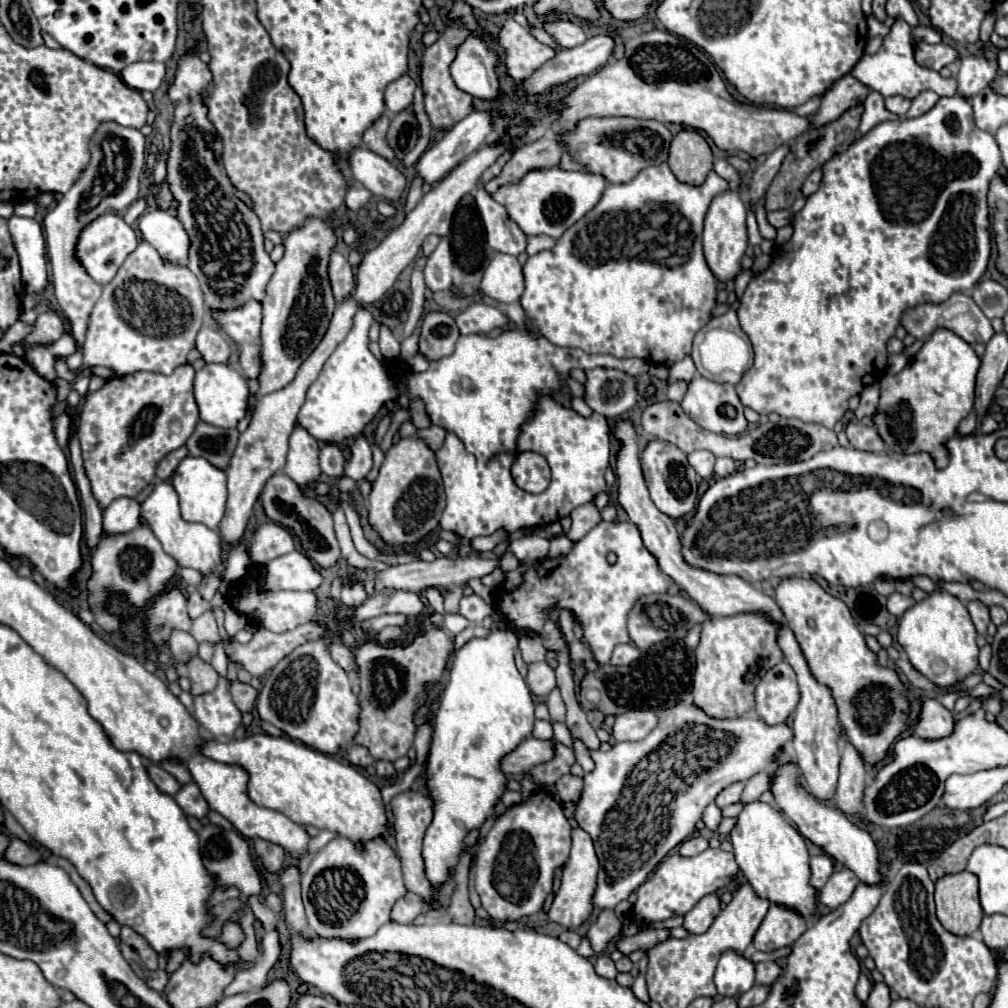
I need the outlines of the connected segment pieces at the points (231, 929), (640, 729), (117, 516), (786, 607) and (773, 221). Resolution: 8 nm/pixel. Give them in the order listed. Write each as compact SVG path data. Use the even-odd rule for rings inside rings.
M226 921L224 927L222 927L222 933L220 933L216 939L218 939L222 945L226 945L228 949L234 949L234 951L236 951L236 949L242 945L244 937L246 937L246 933L244 933L240 921Z
M626 711L616 717L612 737L616 741L640 741L656 725L656 715L652 711Z
M120 497L104 509L104 531L126 533L140 525L140 503L130 497Z
M782 579L776 587L776 601L786 615L788 627L808 661L816 681L826 685L838 707L838 721L848 741L858 749L864 763L876 765L888 757L894 741L908 729L908 689L894 669L878 665L878 655L866 645L850 609L828 595L812 579Z
M768 211L766 217L768 217L768 223L772 227L776 227L776 229L780 229L780 227L790 223L790 211Z

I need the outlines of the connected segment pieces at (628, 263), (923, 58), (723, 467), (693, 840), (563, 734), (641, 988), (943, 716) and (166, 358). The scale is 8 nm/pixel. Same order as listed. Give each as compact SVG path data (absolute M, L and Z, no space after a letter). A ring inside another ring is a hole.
M666 163L642 169L642 173L638 173L630 183L608 185L602 199L598 201L598 205L590 213L586 213L578 223L574 223L570 229L566 229L564 235L560 239L556 239L554 249L540 251L540 253L528 257L526 265L522 267L526 289L520 297L520 305L526 313L526 319L532 321L532 325L542 333L542 337L546 337L552 345L560 345L560 347L578 347L586 353L608 353L618 359L638 357L652 365L672 365L672 363L688 357L690 349L692 349L694 335L698 333L698 329L702 329L702 325L706 325L712 319L712 309L716 309L716 305L718 305L716 303L716 297L718 297L716 277L710 271L710 267L706 265L706 259L702 253L702 223L704 223L704 215L710 207L712 197L716 193L722 193L726 187L728 187L728 181L718 177L714 171L710 171L710 175L706 177L706 181L700 187L680 183L672 175L672 171Z
M916 43L916 61L920 65L926 65L930 69L940 71L942 67L954 63L960 59L960 53L946 43L938 43L938 45L928 45L928 43Z
M728 457L716 459L716 467L714 467L714 475L716 477L726 477L726 475L730 475L734 471L736 471L736 465L734 465L732 459L728 459Z
M694 835L694 837L690 837L688 841L684 841L680 845L678 853L684 855L684 857L692 857L692 855L698 855L698 853L702 853L706 849L708 849L708 839L704 839L702 835Z
M552 721L552 727L554 727L554 739L570 747L572 745L572 735L570 735L568 727L564 723L560 723L560 721Z
M643 959L639 963L639 976L637 976L634 980L634 984L632 985L631 989L635 996L644 1003L649 1004L650 998L647 991L646 985L646 971L647 971L647 959Z
M924 699L920 721L916 725L916 735L926 741L936 741L942 737L950 737L954 731L956 719L954 715L940 705L936 699Z
M142 241L134 253L118 269L116 277L104 285L102 297L92 309L86 341L82 347L84 361L76 371L74 381L56 379L56 399L66 401L70 391L78 391L82 397L88 393L88 381L92 367L102 365L114 369L116 375L128 375L136 371L156 371L170 375L176 367L186 363L188 351L194 347L196 333L206 323L206 309L198 279L188 267L164 263L158 251ZM152 325L160 325L162 331L150 331Z

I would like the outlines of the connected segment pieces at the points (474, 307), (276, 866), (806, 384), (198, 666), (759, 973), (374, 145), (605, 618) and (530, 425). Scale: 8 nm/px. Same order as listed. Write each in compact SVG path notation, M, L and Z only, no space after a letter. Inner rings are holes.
M472 303L466 311L462 311L456 317L456 325L462 335L470 333L490 333L492 329L502 329L508 325L508 317L496 309L488 307L484 303Z
M254 839L254 851L258 853L258 857L262 859L268 871L278 873L282 869L286 851L280 845L274 845L272 841L264 841L264 839Z
M942 97L934 109L924 113L922 117L910 119L900 117L894 121L878 123L870 133L860 135L850 149L846 149L840 155L834 155L826 165L822 165L822 183L820 189L808 197L802 211L796 213L794 221L794 233L792 239L786 245L778 247L772 265L754 275L754 279L748 283L746 293L742 295L742 303L738 307L738 319L742 325L742 331L750 337L754 347L754 365L744 373L742 381L736 387L736 393L740 401L748 407L752 407L756 413L778 413L782 417L796 417L800 421L808 423L820 423L828 429L832 429L848 411L848 399L856 393L860 393L866 385L880 381L884 377L886 369L886 341L894 335L896 327L900 325L900 313L906 307L914 307L918 303L942 303L952 293L972 289L978 279L984 275L990 259L990 221L988 221L988 183L998 173L1002 163L1002 155L998 149L998 143L994 141L994 135L978 129L974 125L974 111L970 109L970 101L966 97Z
M194 657L190 663L186 665L180 665L176 663L176 669L178 669L178 675L180 677L190 677L192 681L192 689L190 693L196 697L196 695L202 695L202 693L210 693L214 691L216 683L218 683L218 673L212 669L212 665L200 661L200 657Z
M776 961L756 963L756 983L762 983L762 985L774 983L780 977L780 973L782 973L782 969L778 967Z
M380 115L380 117L366 129L366 133L362 135L362 141L364 141L364 145L366 145L370 151L374 151L374 153L378 153L378 155L394 161L394 163L400 167L400 163L394 159L394 151L392 151L392 149L388 147L388 143L386 143L388 125L390 125L390 119L388 119L386 115Z
M602 521L582 541L574 543L566 557L556 563L550 561L550 569L548 559L544 559L524 573L524 581L516 591L498 591L494 603L508 615L514 629L528 633L538 633L548 615L558 619L560 609L568 609L584 627L584 639L590 643L596 661L606 665L618 643L630 643L626 615L634 607L634 601L648 593L666 593L670 585L672 579L662 575L656 559L644 549L640 533L632 523ZM608 553L616 553L616 565L608 565Z
M538 395L532 413L532 419L522 423L518 451L536 451L548 461L552 469L550 487L538 495L522 491L510 475L514 455L498 453L484 467L478 467L476 457L466 451L462 441L458 441L454 433L446 433L444 445L436 451L446 489L446 509L440 517L442 529L474 539L480 535L494 535L500 529L512 535L518 529L546 527L570 515L572 509L594 501L598 493L608 489L604 473L610 465L610 425L606 417L600 413L582 417L550 395Z

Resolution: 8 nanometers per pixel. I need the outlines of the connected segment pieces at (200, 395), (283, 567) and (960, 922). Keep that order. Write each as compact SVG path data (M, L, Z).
M206 363L202 369L196 371L194 377L194 397L200 409L200 419L216 425L216 427L236 427L238 421L244 417L246 407L248 407L248 381L232 367L222 365L222 363Z
M298 551L282 555L266 563L268 589L290 589L290 591L314 591L322 585L322 575L316 565Z
M970 871L948 873L936 881L936 913L954 935L974 935L982 921L978 877Z

